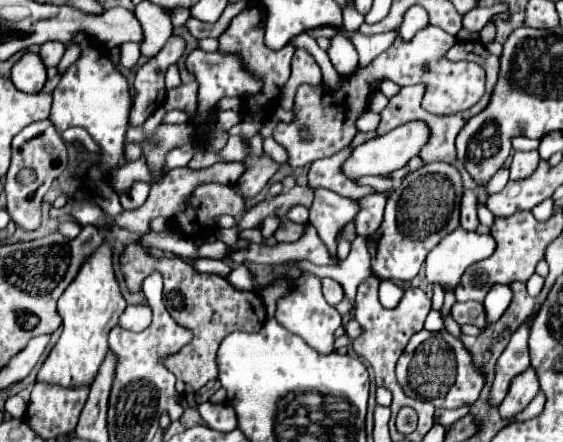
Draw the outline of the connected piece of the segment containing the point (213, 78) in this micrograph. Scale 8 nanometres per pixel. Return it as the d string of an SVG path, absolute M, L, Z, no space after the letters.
M194 48L192 52L188 52L186 56L186 70L194 76L194 80L198 82L198 120L200 124L206 124L214 104L224 98L224 96L242 96L242 94L258 94L260 92L260 82L254 80L242 66L242 62L236 56L228 56L228 54L218 54L218 52L204 52L200 48Z

